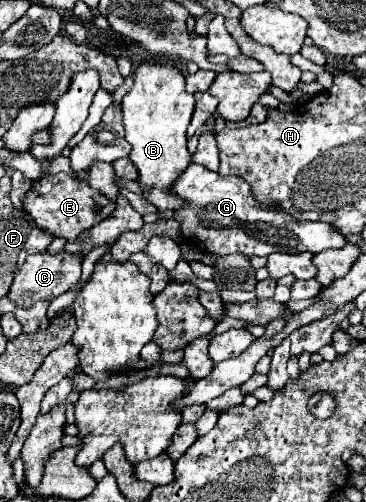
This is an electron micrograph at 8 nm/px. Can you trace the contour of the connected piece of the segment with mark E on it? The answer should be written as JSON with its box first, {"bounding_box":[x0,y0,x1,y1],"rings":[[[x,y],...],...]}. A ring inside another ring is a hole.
{"bounding_box":[23,172,115,242],"rings":[[[65,172],[51,174],[51,176],[45,176],[43,180],[39,180],[39,184],[33,186],[23,196],[23,206],[35,218],[37,228],[51,232],[55,238],[65,238],[67,242],[77,240],[77,236],[83,230],[93,228],[93,224],[99,224],[101,220],[109,218],[111,212],[115,210],[115,204],[107,196],[103,196],[101,192],[91,188],[87,180],[75,178]]]}

